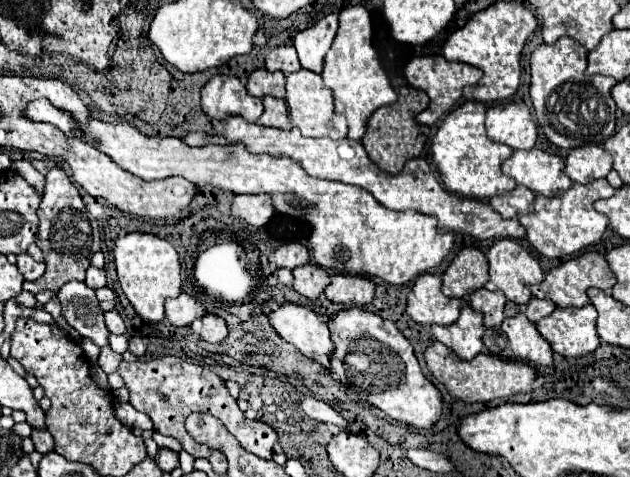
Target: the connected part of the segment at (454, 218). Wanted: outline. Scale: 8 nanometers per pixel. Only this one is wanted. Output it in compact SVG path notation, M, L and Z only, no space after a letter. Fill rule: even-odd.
M228 116L222 120L222 130L212 130L216 136L224 136L228 144L244 146L248 152L254 154L272 154L272 156L288 156L290 160L298 162L310 176L324 178L324 180L336 180L360 186L376 196L378 202L382 202L390 210L418 210L420 214L430 214L438 218L438 230L450 230L456 234L470 234L480 240L488 238L524 238L522 224L512 218L506 220L498 212L490 208L490 204L480 202L476 198L460 198L440 186L436 176L432 174L428 162L424 158L412 158L404 164L400 174L388 174L382 172L376 164L368 160L368 154L364 146L356 140L344 138L344 140L332 140L332 138L308 138L298 132L298 128L278 130L268 128L260 124L246 122L242 116Z

